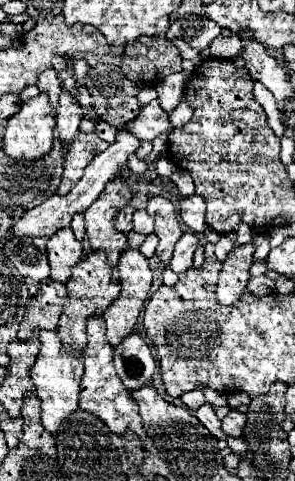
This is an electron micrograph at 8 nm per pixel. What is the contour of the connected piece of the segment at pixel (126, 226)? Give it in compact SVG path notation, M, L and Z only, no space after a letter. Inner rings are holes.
M123 208L119 214L117 214L117 218L115 218L115 224L117 224L117 228L121 230L121 232L129 232L131 228L133 228L133 224L131 224L131 216L133 216L133 208Z

